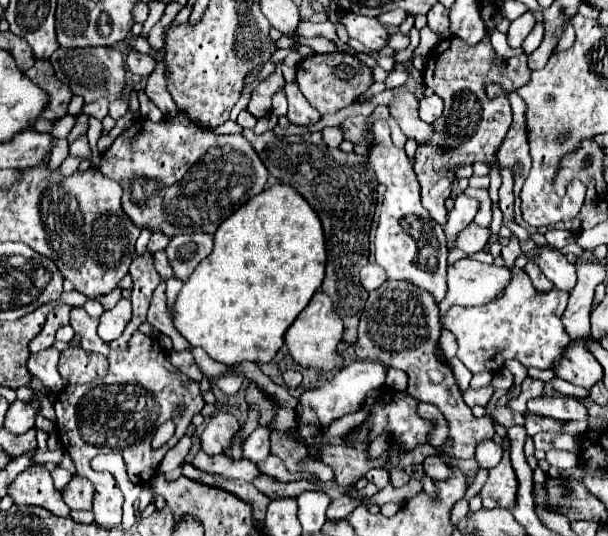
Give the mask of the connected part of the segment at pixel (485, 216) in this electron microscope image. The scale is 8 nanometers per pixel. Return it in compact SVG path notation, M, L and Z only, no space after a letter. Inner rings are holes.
M467 187L465 193L469 197L479 199L479 211L475 215L475 223L481 225L481 227L489 227L489 223L491 223L491 199L487 195L487 189L471 189L471 187Z

